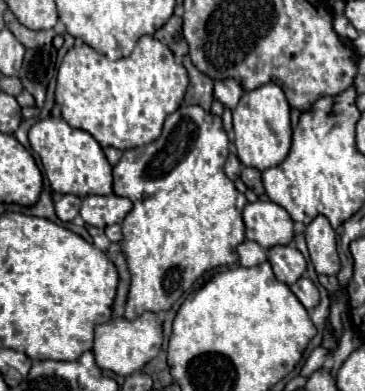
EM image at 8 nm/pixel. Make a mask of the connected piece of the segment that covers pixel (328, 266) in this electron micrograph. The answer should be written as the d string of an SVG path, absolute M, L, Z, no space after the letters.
M316 216L316 220L312 220L308 224L306 242L308 242L310 260L312 260L318 274L332 276L340 270L334 230L324 216Z

